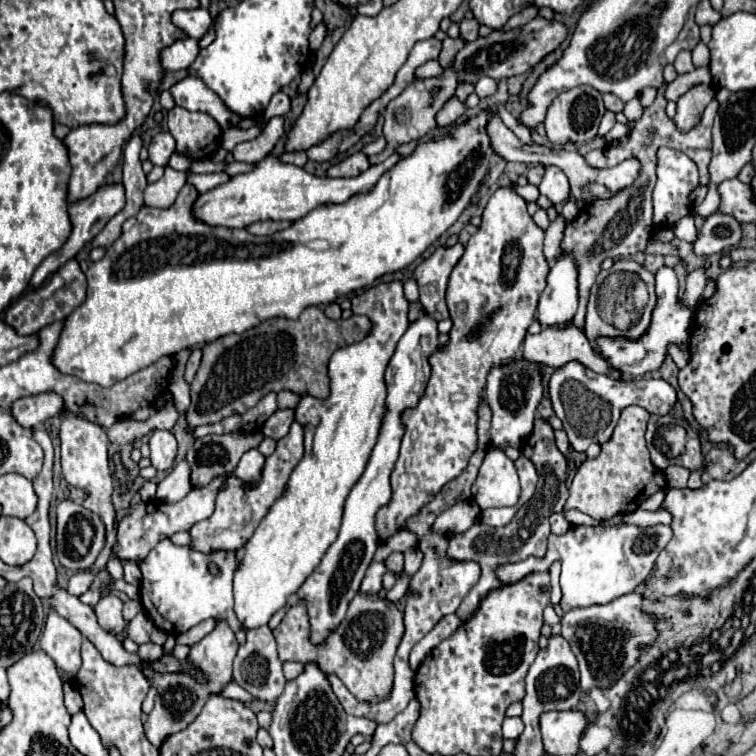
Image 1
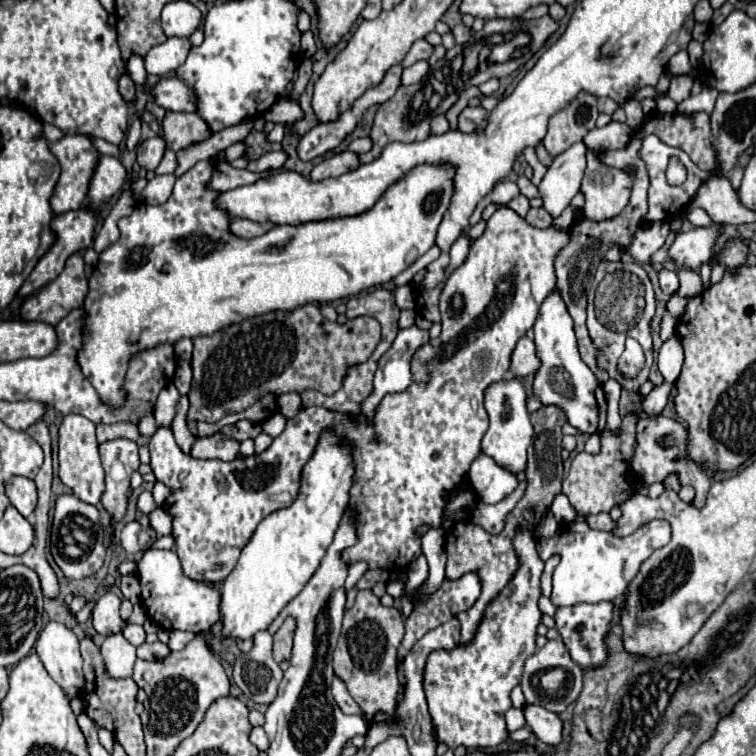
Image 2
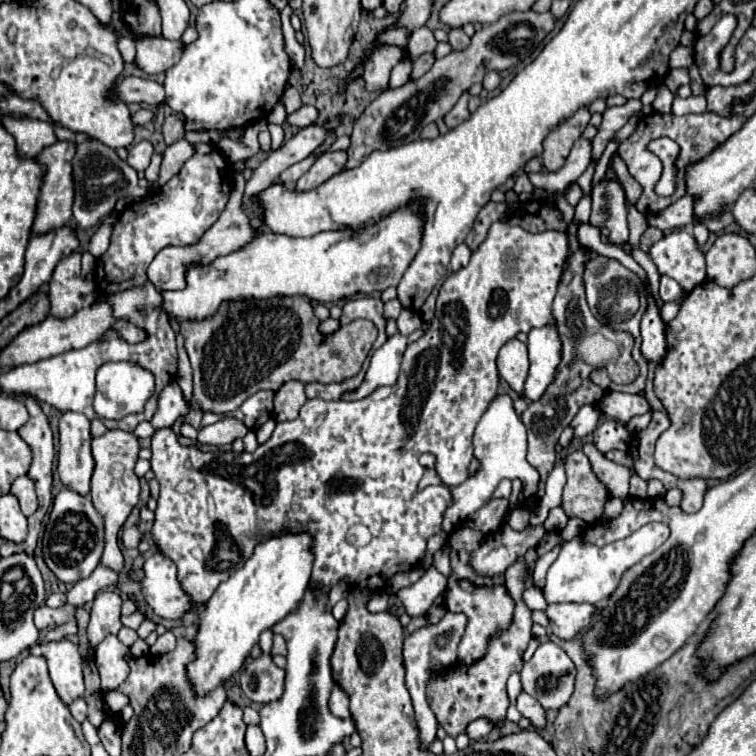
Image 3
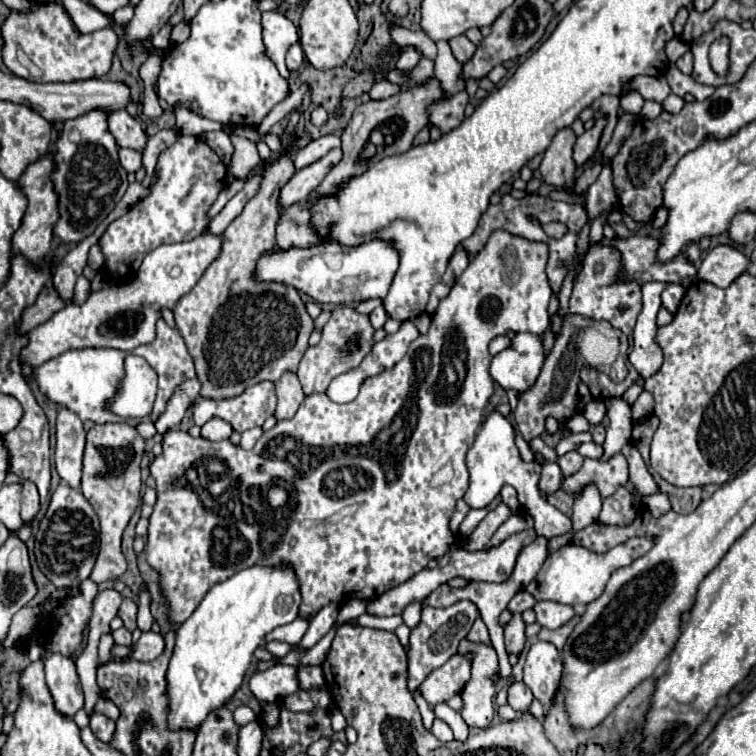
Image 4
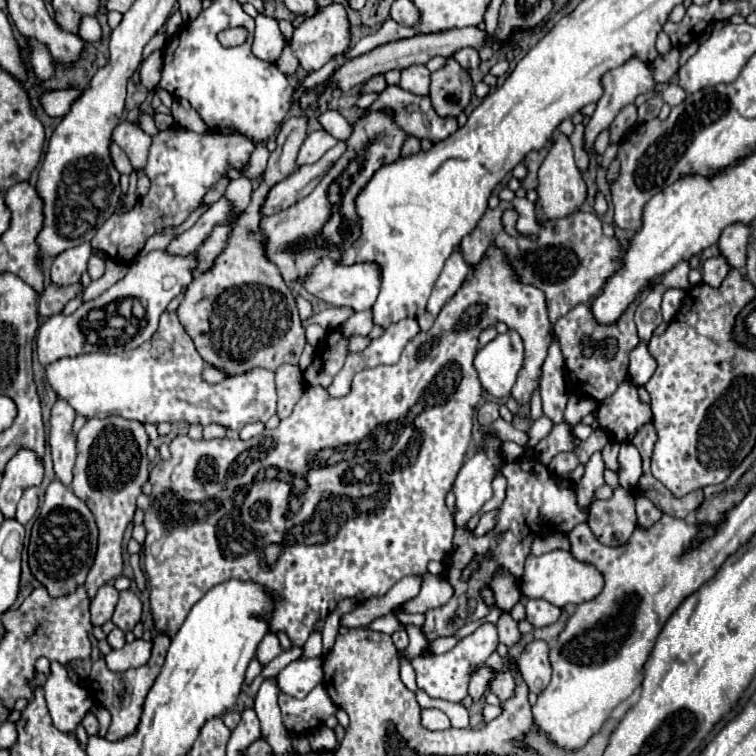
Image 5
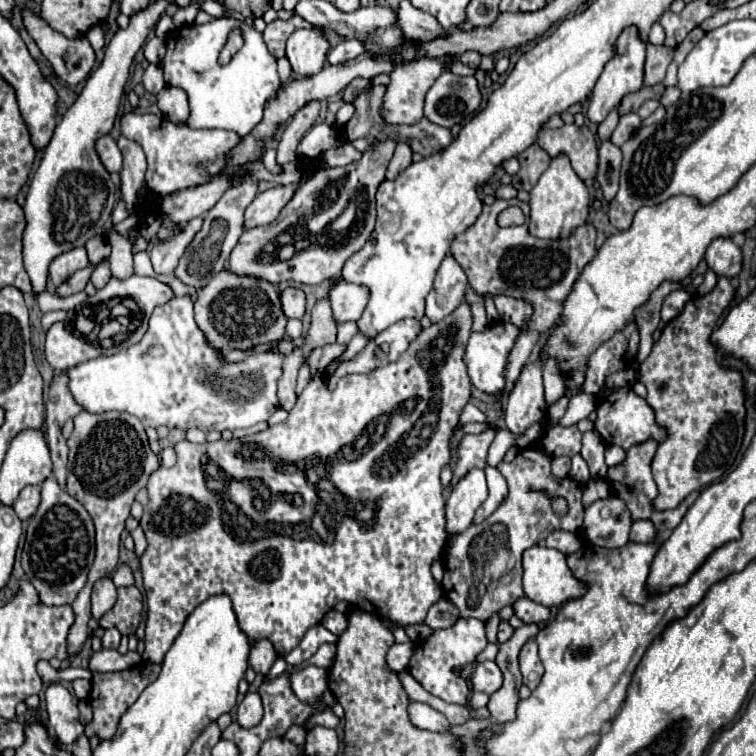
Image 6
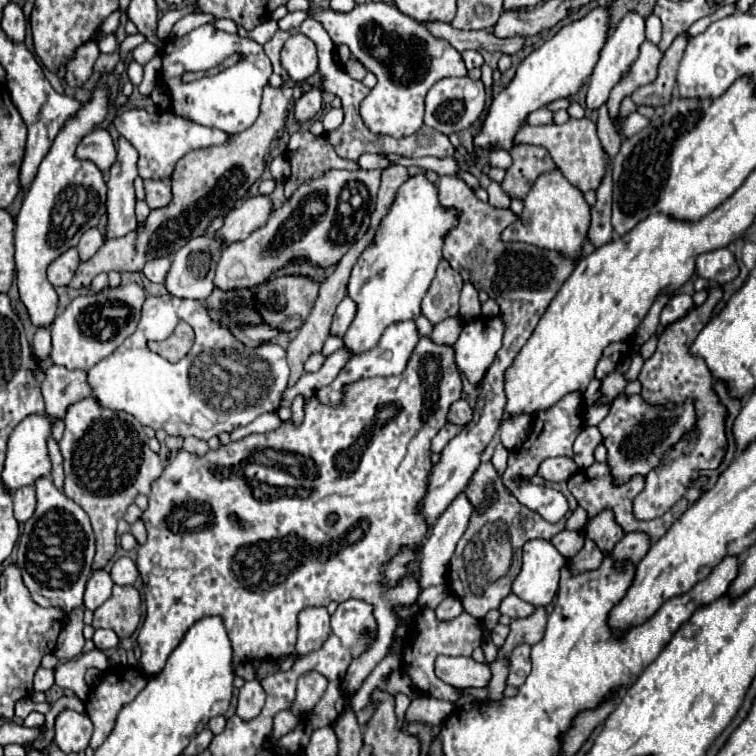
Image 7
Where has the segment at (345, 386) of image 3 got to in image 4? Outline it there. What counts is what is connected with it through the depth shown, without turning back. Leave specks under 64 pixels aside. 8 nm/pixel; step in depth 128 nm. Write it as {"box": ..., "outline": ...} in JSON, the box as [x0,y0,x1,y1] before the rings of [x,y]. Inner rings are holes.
{"box":[298,306,374,394],"outline":[[[340,306],[336,310],[332,310],[332,318],[328,320],[328,324],[322,328],[322,338],[316,346],[310,346],[300,362],[298,368],[298,380],[304,388],[304,394],[314,394],[314,392],[326,392],[326,388],[330,386],[330,382],[348,372],[358,368],[358,364],[362,362],[362,358],[372,350],[374,346],[374,326],[370,324],[370,316],[368,314],[360,314],[356,312],[352,306]],[[346,336],[366,336],[364,344],[360,346],[360,352],[352,352],[352,354],[344,354],[342,352],[342,344],[346,342]]]}

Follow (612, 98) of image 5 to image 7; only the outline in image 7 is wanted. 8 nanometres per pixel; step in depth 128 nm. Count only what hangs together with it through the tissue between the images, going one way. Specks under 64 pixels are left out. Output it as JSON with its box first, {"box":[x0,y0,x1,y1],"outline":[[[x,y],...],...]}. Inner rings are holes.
{"box":[586,12,646,110],"outline":[[[630,12],[628,16],[624,16],[620,20],[620,24],[616,26],[614,34],[608,36],[602,52],[600,52],[600,60],[590,76],[590,84],[588,84],[588,96],[586,96],[586,108],[588,110],[598,110],[602,104],[608,102],[610,90],[626,76],[626,72],[630,70],[630,66],[636,62],[638,54],[640,54],[640,46],[646,40],[644,36],[644,18],[636,12]]]}

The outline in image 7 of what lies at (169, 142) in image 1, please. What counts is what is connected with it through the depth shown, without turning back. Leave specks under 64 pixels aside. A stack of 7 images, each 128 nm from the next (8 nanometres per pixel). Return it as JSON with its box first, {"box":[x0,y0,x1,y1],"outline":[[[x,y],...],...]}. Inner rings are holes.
{"box":[76,128,116,172],"outline":[[[98,128],[94,132],[90,132],[76,148],[76,156],[92,160],[102,172],[108,172],[112,168],[112,164],[116,162],[116,148],[114,148],[114,140],[108,134],[108,130]]]}

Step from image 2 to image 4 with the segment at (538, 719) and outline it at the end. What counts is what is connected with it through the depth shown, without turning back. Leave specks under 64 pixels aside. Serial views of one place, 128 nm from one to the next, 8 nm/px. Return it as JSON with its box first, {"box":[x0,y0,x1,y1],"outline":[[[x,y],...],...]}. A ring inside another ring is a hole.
{"box":[508,682,534,712],"outline":[[[516,682],[516,684],[510,686],[510,690],[508,690],[508,704],[516,712],[528,712],[532,700],[534,700],[534,696],[532,696],[530,688],[524,682]]]}

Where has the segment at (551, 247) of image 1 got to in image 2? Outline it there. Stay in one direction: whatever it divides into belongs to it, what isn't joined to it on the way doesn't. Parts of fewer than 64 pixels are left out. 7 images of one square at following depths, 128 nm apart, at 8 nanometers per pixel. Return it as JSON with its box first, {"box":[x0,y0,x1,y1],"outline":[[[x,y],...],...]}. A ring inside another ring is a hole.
{"box":[552,206,574,230],"outline":[[[568,206],[552,224],[554,224],[552,228],[556,228],[556,230],[566,230],[566,228],[570,228],[570,226],[574,224],[574,212],[572,212],[572,208]]]}

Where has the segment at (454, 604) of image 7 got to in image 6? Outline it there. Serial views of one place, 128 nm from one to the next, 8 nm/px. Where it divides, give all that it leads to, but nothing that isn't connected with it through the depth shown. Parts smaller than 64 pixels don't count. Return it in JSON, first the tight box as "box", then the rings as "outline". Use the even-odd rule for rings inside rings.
{"box":[426,600,458,628],"outline":[[[438,600],[430,610],[428,610],[428,616],[426,616],[426,624],[430,628],[450,628],[454,622],[458,620],[456,616],[456,606],[454,604],[448,604],[448,600]]]}

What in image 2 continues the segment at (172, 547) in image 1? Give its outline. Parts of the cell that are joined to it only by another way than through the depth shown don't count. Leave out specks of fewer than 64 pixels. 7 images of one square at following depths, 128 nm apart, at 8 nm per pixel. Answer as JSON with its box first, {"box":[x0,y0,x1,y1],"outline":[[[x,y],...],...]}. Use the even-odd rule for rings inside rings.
{"box":[138,548,222,632],"outline":[[[148,548],[138,562],[140,574],[140,604],[146,610],[146,616],[154,620],[164,630],[192,630],[202,632],[214,624],[222,622],[220,586],[204,580],[192,580],[184,574],[182,562],[174,550]]]}

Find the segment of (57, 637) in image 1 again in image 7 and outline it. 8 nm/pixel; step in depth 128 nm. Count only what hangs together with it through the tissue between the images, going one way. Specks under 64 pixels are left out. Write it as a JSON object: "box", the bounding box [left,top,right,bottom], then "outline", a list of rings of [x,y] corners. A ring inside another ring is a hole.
{"box":[54,710,92,752],"outline":[[[62,710],[56,716],[56,736],[54,742],[62,752],[80,752],[88,748],[92,736],[92,722],[88,716],[74,710]]]}

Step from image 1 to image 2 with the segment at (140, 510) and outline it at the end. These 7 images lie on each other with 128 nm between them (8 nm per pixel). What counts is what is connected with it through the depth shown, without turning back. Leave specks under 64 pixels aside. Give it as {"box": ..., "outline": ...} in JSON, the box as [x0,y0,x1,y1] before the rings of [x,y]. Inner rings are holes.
{"box":[148,508,172,538],"outline":[[[156,508],[156,510],[152,510],[150,514],[148,514],[148,522],[150,522],[150,526],[156,530],[156,534],[158,534],[158,538],[160,536],[166,536],[166,534],[172,534],[172,514],[168,514],[164,508]]]}

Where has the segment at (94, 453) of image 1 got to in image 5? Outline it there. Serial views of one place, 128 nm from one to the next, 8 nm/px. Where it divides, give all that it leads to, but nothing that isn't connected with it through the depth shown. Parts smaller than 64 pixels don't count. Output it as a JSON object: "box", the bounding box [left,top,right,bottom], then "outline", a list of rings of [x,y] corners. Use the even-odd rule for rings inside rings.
{"box":[48,398,76,486],"outline":[[[58,398],[50,416],[48,442],[52,448],[54,472],[64,486],[72,484],[72,468],[76,462],[76,434],[72,432],[74,418],[76,418],[74,408],[66,400]]]}

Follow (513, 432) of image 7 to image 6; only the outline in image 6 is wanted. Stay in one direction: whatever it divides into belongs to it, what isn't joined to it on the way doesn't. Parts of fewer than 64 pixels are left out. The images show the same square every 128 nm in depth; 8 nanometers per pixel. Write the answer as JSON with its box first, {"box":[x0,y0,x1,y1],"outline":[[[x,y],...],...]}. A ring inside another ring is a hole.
{"box":[505,358,546,434],"outline":[[[532,358],[530,362],[526,362],[514,389],[505,401],[506,427],[514,434],[522,434],[530,424],[546,414],[542,366],[542,358]]]}

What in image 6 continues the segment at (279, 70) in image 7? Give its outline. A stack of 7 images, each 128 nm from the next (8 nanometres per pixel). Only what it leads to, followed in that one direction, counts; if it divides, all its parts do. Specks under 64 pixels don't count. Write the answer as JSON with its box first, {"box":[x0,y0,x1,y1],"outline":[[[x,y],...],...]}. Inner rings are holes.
{"box":[264,16,310,58],"outline":[[[292,16],[290,20],[274,20],[267,24],[264,31],[264,41],[274,58],[285,56],[286,40],[298,28],[308,28],[310,24],[300,16]]]}

